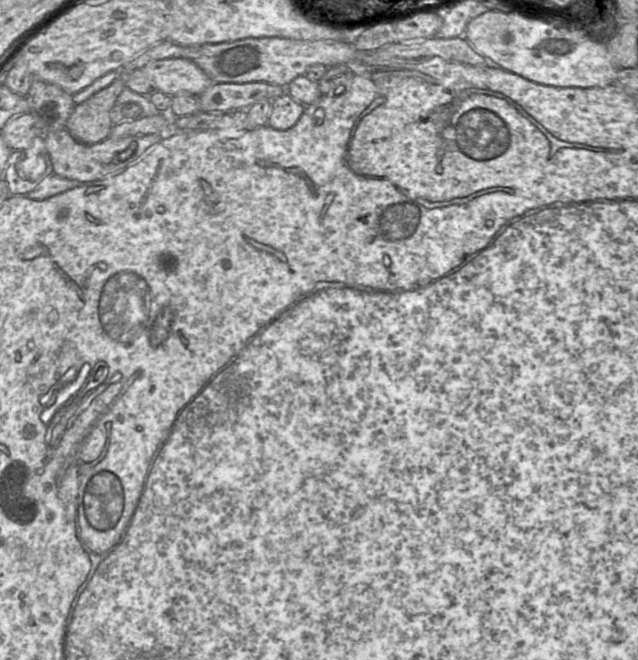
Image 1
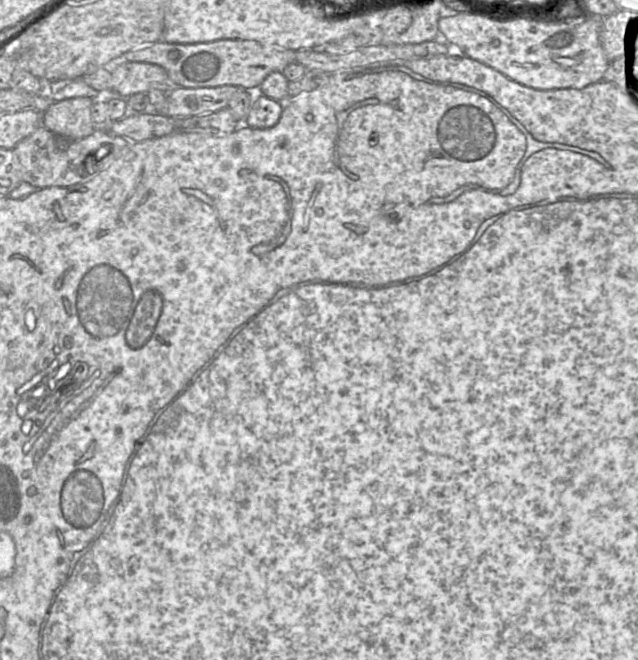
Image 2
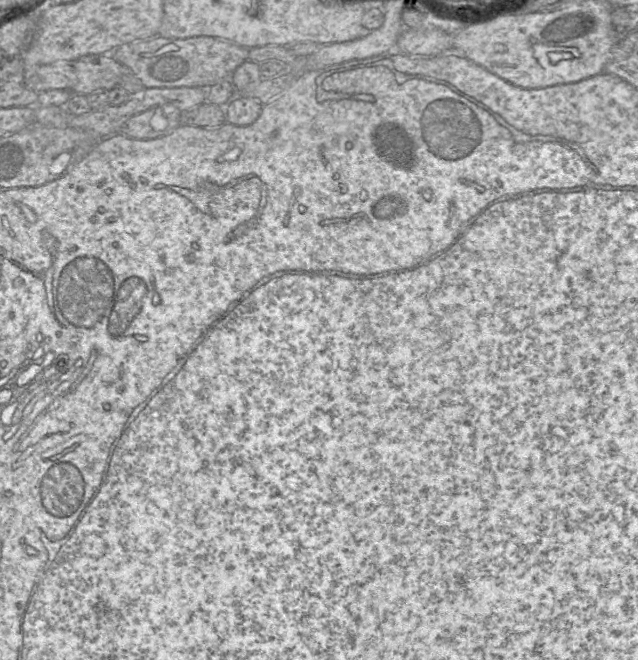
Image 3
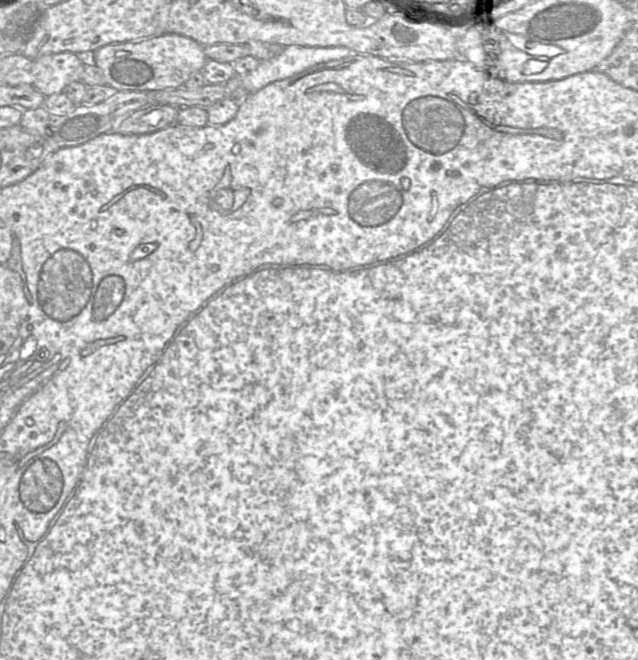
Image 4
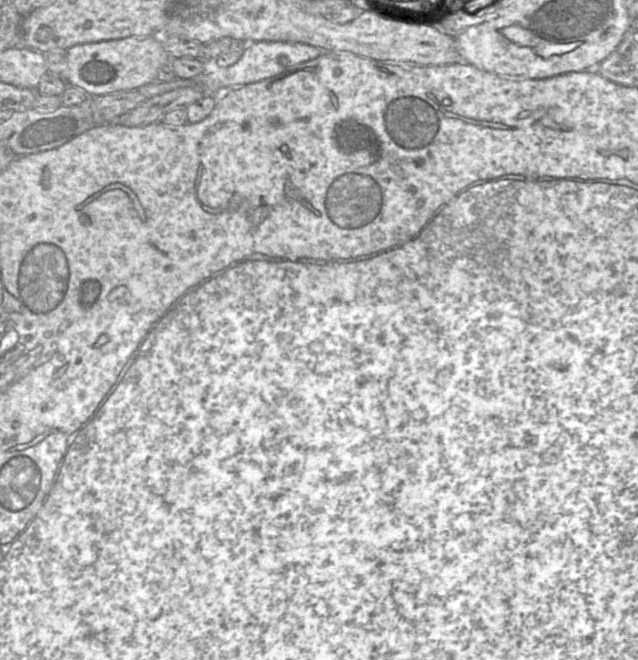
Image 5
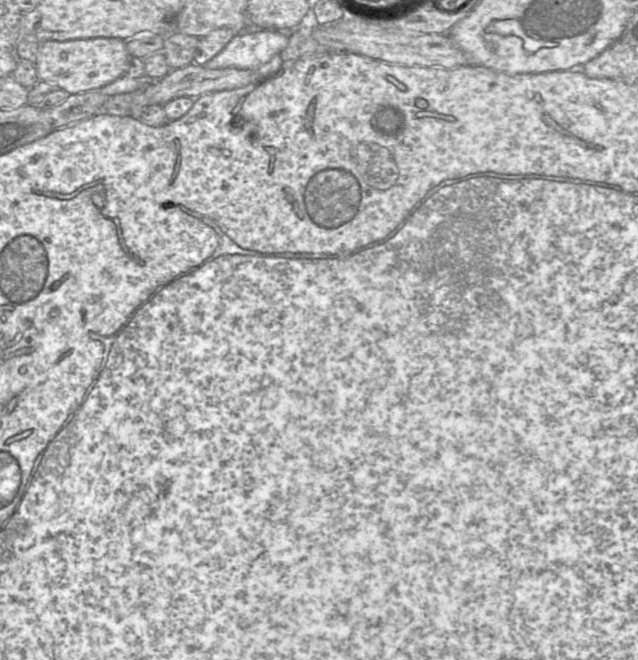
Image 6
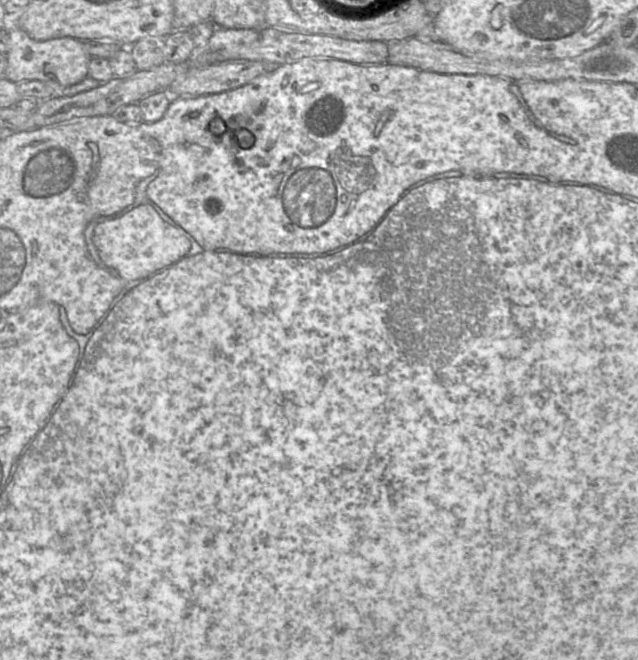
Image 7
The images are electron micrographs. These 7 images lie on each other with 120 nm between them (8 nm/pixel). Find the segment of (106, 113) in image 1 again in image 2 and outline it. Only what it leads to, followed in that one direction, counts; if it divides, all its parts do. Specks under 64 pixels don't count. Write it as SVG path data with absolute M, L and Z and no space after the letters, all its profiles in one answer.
M78 97L53 103L41 114L42 127L70 140L89 136L96 129L92 120L94 100Z

